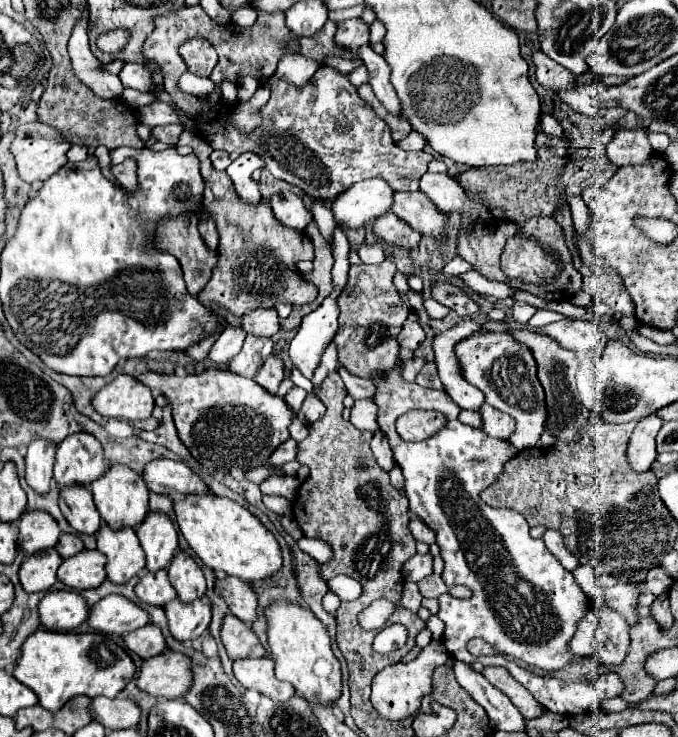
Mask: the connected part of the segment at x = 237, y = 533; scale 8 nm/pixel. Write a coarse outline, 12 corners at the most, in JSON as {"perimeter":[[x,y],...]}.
{"perimeter":[[216,494],[174,512],[212,570],[248,584],[280,572],[278,540],[254,514]]}

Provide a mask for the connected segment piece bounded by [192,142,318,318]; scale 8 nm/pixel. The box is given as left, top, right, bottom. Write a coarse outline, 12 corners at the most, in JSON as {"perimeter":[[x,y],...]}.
{"perimeter":[[192,148],[204,206],[220,234],[202,304],[236,318],[254,308],[312,302],[298,260],[308,236],[262,200],[242,202],[230,176]]}

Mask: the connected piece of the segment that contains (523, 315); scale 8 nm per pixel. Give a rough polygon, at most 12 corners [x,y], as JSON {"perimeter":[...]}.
{"perimeter":[[514,302],[512,318],[516,324],[528,324],[536,308]]}

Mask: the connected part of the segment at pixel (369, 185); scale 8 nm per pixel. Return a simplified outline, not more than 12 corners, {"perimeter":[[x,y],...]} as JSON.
{"perimeter":[[370,178],[332,202],[344,228],[360,228],[390,210],[394,190]]}

